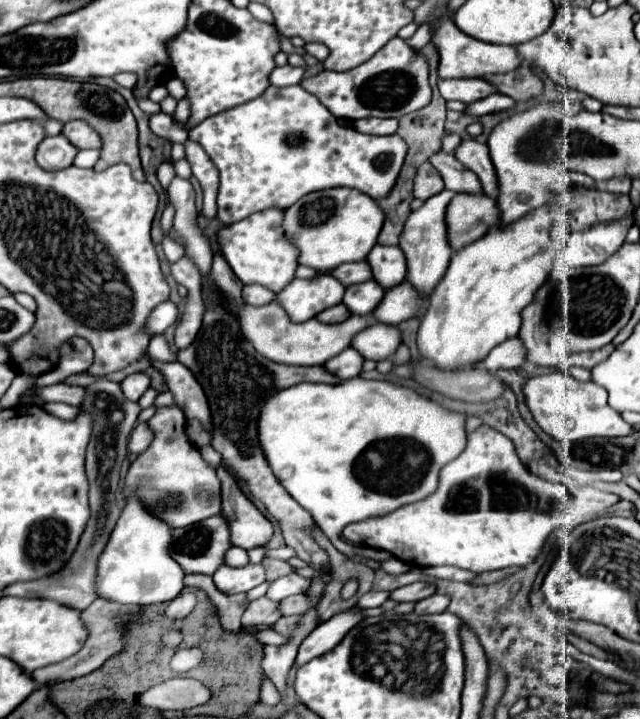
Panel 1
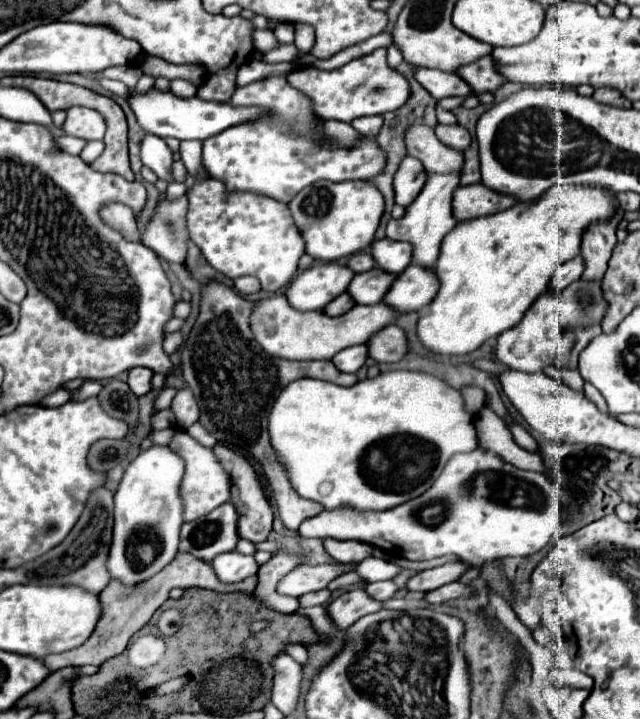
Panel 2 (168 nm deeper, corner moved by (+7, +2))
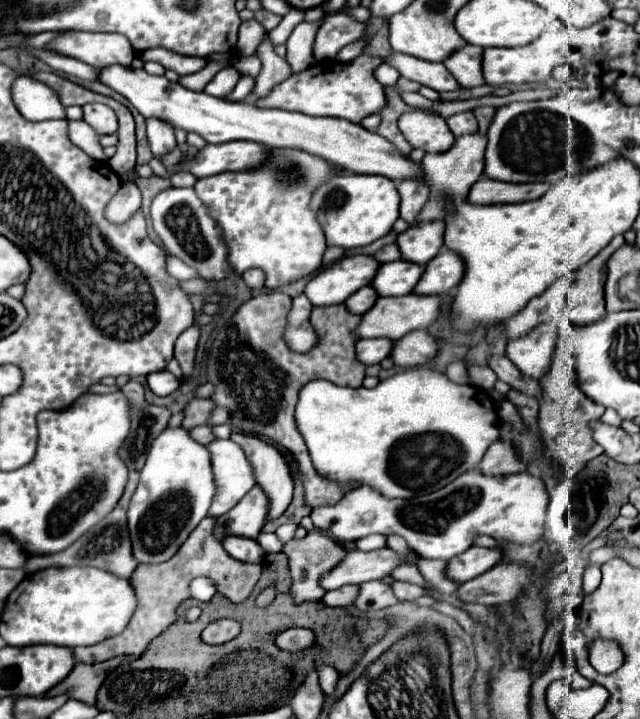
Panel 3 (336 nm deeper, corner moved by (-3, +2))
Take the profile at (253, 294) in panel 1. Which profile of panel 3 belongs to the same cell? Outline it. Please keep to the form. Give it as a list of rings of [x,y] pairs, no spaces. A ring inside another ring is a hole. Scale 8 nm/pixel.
[[[248,269],[248,271],[242,275],[242,279],[244,279],[246,285],[252,287],[252,289],[262,289],[262,287],[264,287],[264,273],[262,273],[262,269]]]

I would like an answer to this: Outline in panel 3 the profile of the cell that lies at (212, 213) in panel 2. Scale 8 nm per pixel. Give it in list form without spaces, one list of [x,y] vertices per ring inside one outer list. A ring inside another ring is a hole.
[[[270,149],[270,157],[262,165],[258,165],[258,169],[226,171],[196,181],[194,189],[198,197],[210,207],[210,215],[224,231],[224,241],[230,249],[228,261],[232,263],[236,275],[242,275],[246,269],[258,267],[266,273],[264,285],[268,289],[276,289],[310,275],[322,265],[322,255],[328,245],[316,213],[310,209],[310,199],[312,193],[334,173],[334,165],[322,161],[322,157],[314,157],[312,153],[302,153],[300,149]]]

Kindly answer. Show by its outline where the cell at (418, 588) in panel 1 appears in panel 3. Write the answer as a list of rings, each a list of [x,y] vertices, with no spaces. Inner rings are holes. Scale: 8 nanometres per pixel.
[[[472,545],[468,551],[460,553],[458,557],[452,557],[448,561],[446,575],[458,583],[470,581],[488,569],[492,569],[502,559],[502,549],[488,549],[488,547],[476,547]]]

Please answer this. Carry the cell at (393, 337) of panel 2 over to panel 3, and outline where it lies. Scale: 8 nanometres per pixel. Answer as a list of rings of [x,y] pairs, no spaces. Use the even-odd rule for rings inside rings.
[[[414,331],[394,343],[390,357],[400,367],[418,367],[434,359],[438,353],[438,343],[428,331]]]

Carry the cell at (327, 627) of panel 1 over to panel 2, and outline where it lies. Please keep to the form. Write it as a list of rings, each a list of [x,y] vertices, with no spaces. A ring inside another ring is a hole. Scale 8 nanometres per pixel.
[[[356,589],[356,591],[348,591],[348,593],[340,595],[338,599],[334,599],[328,605],[328,617],[336,629],[344,631],[352,623],[356,623],[360,617],[364,617],[368,613],[376,613],[378,609],[380,609],[380,603],[372,601],[364,593],[364,589]]]

